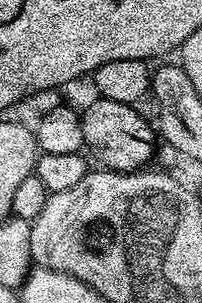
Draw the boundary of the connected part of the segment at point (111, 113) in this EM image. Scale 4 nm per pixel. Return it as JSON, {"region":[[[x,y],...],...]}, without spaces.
{"region":[[[99,98],[93,101],[88,109],[83,109],[80,117],[87,151],[92,151],[105,164],[103,167],[109,173],[141,171],[147,165],[144,163],[155,154],[156,144],[158,145],[158,136],[153,125],[151,128],[131,104]]]}

